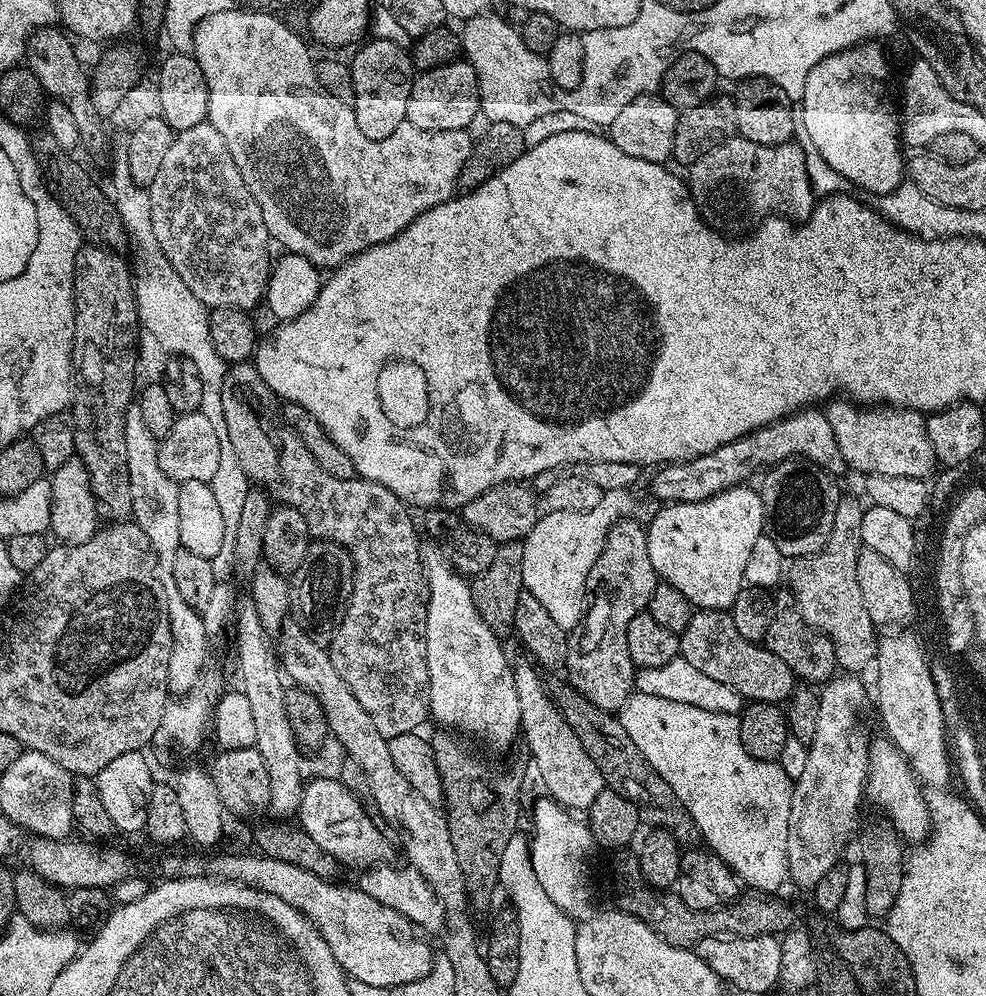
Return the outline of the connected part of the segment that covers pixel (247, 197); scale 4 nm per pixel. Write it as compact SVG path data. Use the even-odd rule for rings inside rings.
M208 121L177 133L157 177L148 189L154 238L194 298L198 298L209 309L228 307L253 311L252 308L263 301L268 288L272 239L263 221L261 207L250 193L222 134Z

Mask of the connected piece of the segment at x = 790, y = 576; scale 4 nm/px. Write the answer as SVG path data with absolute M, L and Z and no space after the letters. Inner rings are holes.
M848 498L832 508L832 534L824 549L795 557L786 568L786 584L796 599L796 608L811 628L816 628L834 646L836 663L845 673L860 674L876 659L878 628L872 623L858 590L858 554L862 547L862 514L865 505Z

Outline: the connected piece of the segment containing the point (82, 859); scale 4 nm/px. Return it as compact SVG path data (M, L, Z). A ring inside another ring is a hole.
M38 836L27 841L27 867L37 872L46 882L56 885L61 890L74 888L111 889L112 885L122 882L127 876L133 875L132 860L124 852L115 852L112 848L104 848L98 852L91 843L79 844L76 838L63 840L48 840L45 836Z

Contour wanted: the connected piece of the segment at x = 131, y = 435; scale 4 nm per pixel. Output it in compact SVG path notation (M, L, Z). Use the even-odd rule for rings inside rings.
M132 403L128 413L124 415L124 433L126 434L126 466L130 474L130 498L132 499L131 519L146 534L149 549L157 561L164 560L164 564L171 566L174 562L174 554L182 547L180 542L180 531L178 530L178 494L180 484L170 479L158 466L158 438L150 434L146 422L142 419L142 410L139 403Z

